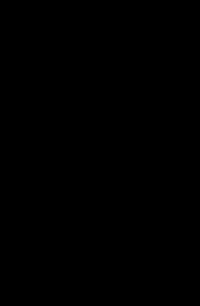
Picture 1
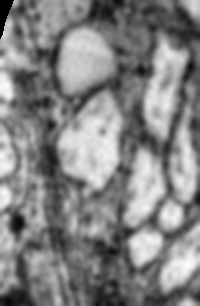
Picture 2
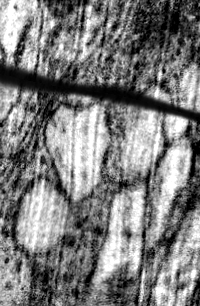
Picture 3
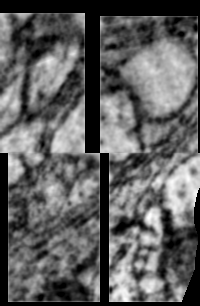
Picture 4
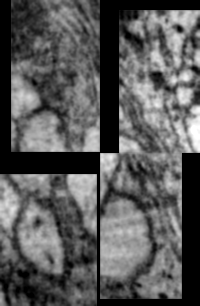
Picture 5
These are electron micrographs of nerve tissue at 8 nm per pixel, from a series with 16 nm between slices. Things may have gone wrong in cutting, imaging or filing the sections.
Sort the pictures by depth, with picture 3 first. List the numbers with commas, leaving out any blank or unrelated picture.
3, 2, 4, 5

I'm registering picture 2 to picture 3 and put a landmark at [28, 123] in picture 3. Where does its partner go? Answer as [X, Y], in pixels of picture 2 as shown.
[34, 141]

